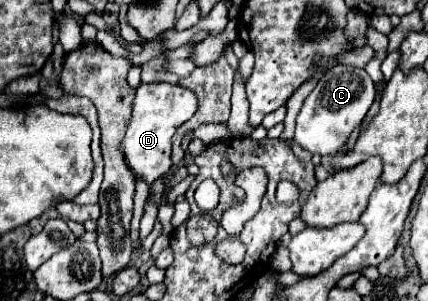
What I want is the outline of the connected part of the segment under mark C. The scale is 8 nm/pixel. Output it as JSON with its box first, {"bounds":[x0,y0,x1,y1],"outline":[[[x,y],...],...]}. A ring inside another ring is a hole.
{"bounds":[296,65,374,155],"outline":[[[338,65],[334,71],[328,71],[314,91],[306,97],[298,117],[296,117],[296,143],[300,143],[310,153],[318,155],[336,155],[342,151],[350,133],[366,117],[374,101],[374,83],[364,69],[352,65]]]}

